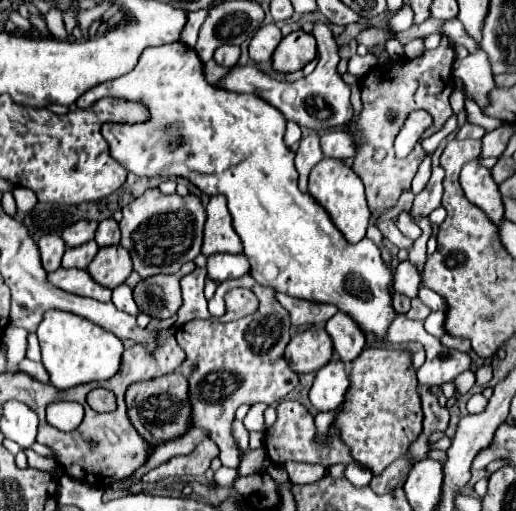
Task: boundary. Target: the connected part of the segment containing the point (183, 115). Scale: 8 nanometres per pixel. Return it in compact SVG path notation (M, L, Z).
M181 42L143 50L139 64L129 74L91 88L89 92L85 92L85 96L81 96L81 100L77 100L77 108L89 108L91 104L95 104L95 100L105 96L125 98L149 108L149 120L145 122L105 122L101 128L103 138L109 142L111 156L127 172L147 178L181 176L193 182L207 196L223 194L229 202L231 216L235 216L235 232L243 242L243 252L249 256L251 262L249 274L253 274L259 284L271 286L273 290L285 292L295 298L319 304L333 304L341 312L349 314L365 334L375 334L377 340L385 340L391 322L399 316L393 308L391 268L385 266L379 248L369 238L363 238L357 246L349 244L333 226L329 214L309 194L299 192L299 174L293 164L295 152L283 142L287 120L279 110L267 106L253 94L233 94L219 86L211 86L205 80L203 64L195 50Z

